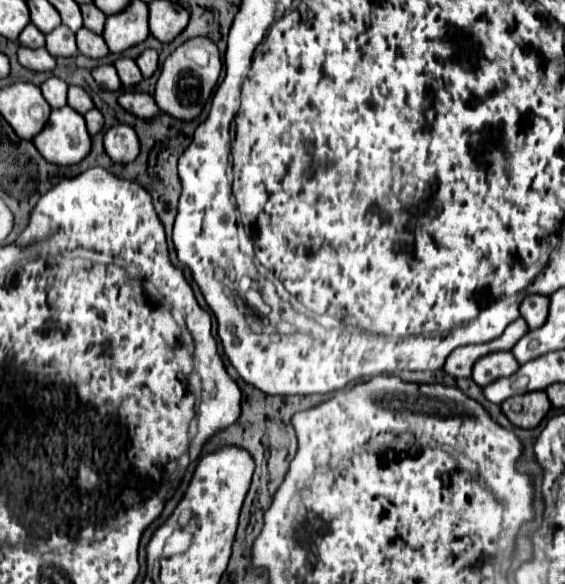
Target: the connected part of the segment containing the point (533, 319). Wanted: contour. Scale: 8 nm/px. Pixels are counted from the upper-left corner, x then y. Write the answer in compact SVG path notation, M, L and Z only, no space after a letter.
M527 295L521 303L521 317L527 321L529 329L539 329L547 321L549 297L545 295Z

